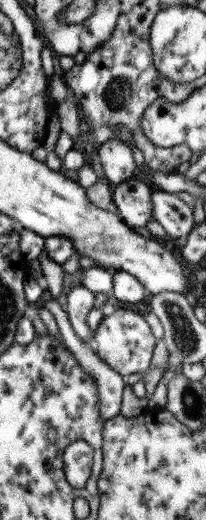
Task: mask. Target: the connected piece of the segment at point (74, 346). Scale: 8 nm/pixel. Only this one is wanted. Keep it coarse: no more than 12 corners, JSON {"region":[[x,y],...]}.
{"region":[[56,300],[43,307],[53,315],[66,349],[95,380],[100,418],[119,414],[121,376],[88,343],[74,335]]}

